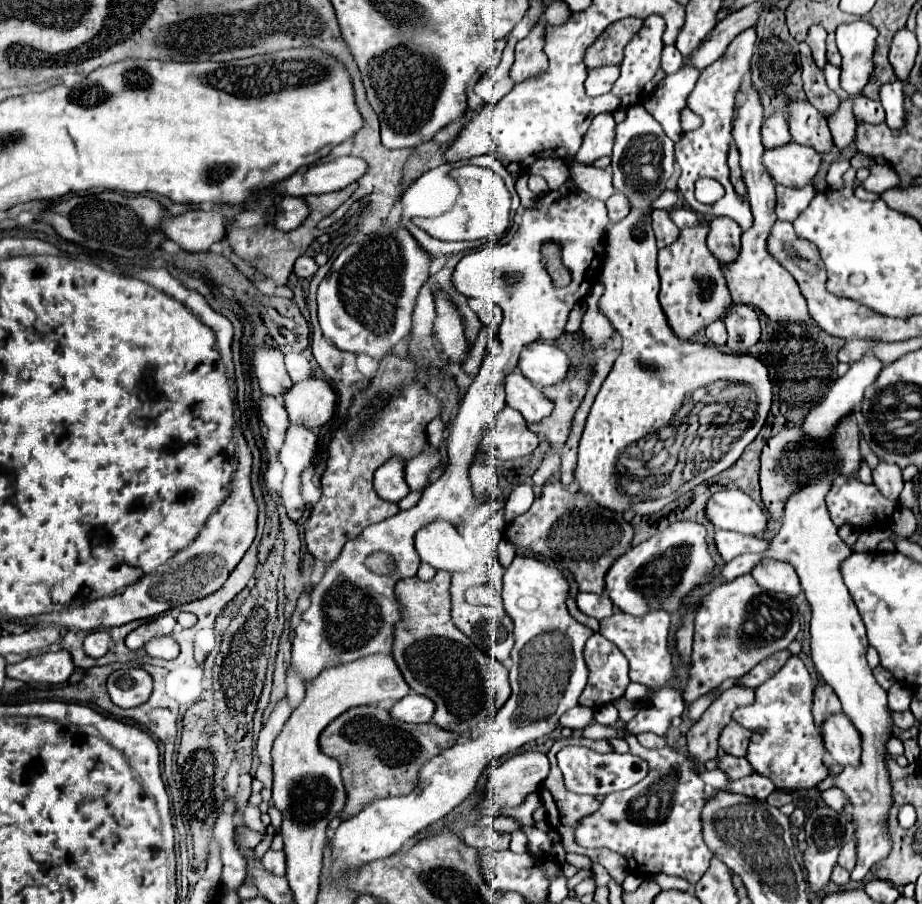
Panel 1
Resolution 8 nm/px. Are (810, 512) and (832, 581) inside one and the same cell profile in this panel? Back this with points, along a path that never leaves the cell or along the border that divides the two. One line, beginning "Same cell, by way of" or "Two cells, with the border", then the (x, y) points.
Same cell, by way of (814, 548)

